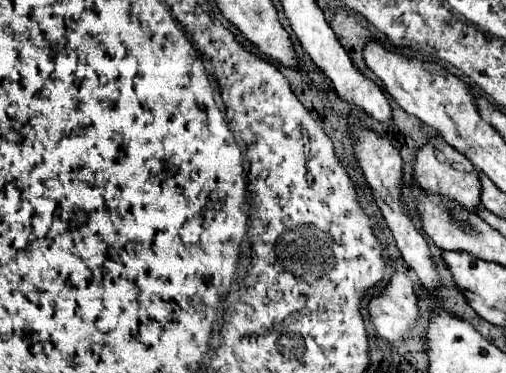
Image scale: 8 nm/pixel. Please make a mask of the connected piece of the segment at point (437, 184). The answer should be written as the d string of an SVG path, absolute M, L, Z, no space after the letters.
M431 139L429 143L425 143L417 151L417 161L415 161L415 173L413 173L413 177L431 195L447 197L447 199L459 203L467 211L475 213L477 207L481 205L481 191L483 189L481 189L479 171L475 169L475 165L471 165L471 161L467 157L463 157L461 153L457 153L453 147L449 147L441 139Z

